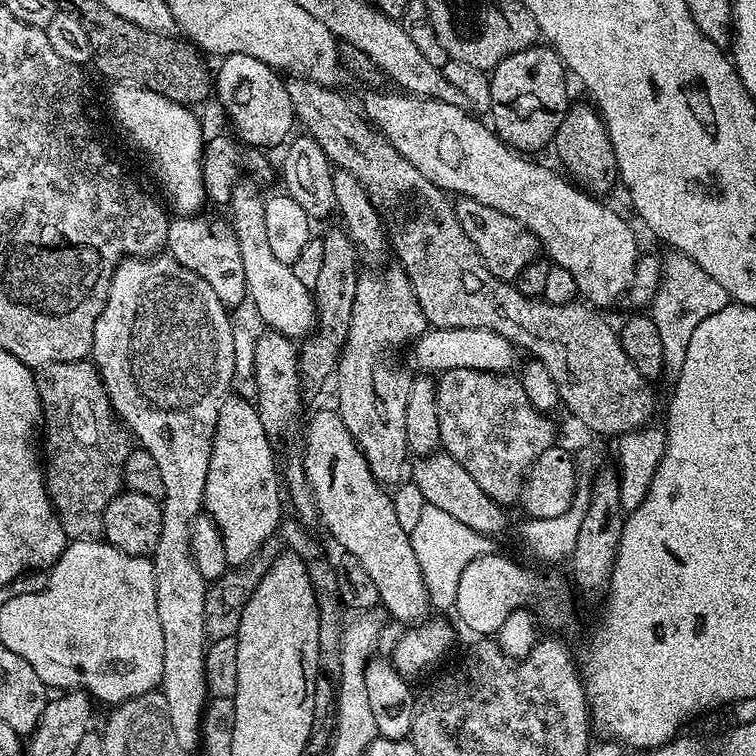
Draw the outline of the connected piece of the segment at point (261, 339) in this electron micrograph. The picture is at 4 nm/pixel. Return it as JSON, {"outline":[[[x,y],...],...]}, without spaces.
{"outline":[[[273,330],[265,331],[265,333],[265,336],[262,336],[262,334],[256,336],[256,349],[254,350],[254,374],[256,375],[254,388],[257,388],[255,405],[258,414],[262,418],[262,426],[266,430],[266,434],[269,438],[277,438],[276,436],[290,435],[295,430],[296,423],[300,420],[302,381],[298,363],[298,348],[293,337],[284,336],[281,332]]]}

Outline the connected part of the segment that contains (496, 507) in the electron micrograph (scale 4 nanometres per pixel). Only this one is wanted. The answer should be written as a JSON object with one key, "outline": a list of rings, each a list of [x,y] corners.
{"outline":[[[440,450],[416,461],[411,465],[410,476],[418,490],[422,490],[427,507],[446,510],[446,514],[458,518],[458,522],[465,523],[489,538],[495,538],[499,532],[507,530],[508,516],[504,513],[507,511],[498,502],[494,502],[494,498],[490,498],[490,494],[486,494],[486,490],[482,490],[482,486],[478,486],[470,474],[466,474],[466,470],[453,456]]]}

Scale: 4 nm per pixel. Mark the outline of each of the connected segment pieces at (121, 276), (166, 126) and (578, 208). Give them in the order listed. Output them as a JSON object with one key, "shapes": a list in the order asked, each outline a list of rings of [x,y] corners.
{"shapes":[[[[157,254],[151,258],[125,258],[116,268],[108,301],[94,328],[94,342],[90,353],[92,363],[100,370],[100,377],[108,391],[112,409],[126,425],[129,433],[138,441],[139,447],[147,450],[150,458],[154,458],[154,462],[158,462],[158,471],[162,474],[162,486],[164,487],[162,534],[158,538],[158,546],[153,550],[150,559],[154,566],[158,622],[162,622],[162,691],[166,698],[166,710],[170,714],[170,722],[174,726],[174,738],[178,738],[178,746],[182,746],[185,750],[199,749],[200,719],[204,717],[204,706],[209,699],[206,666],[204,665],[206,641],[209,639],[206,622],[204,621],[209,585],[206,583],[204,575],[200,573],[200,567],[197,566],[196,560],[192,556],[192,525],[202,515],[204,491],[206,490],[206,480],[210,470],[216,423],[220,417],[220,411],[224,408],[225,400],[233,391],[232,384],[234,385],[236,380],[236,367],[234,366],[234,334],[236,328],[228,316],[231,316],[229,309],[225,308],[222,298],[218,298],[218,294],[214,294],[214,286],[210,286],[210,282],[206,282],[206,278],[194,274],[194,270],[186,270],[186,266],[182,266],[170,254]]],[[[119,82],[111,85],[112,93],[108,100],[112,103],[112,116],[132,135],[132,140],[148,155],[156,176],[160,179],[160,188],[168,195],[167,203],[177,208],[180,214],[196,214],[201,211],[200,207],[209,199],[208,191],[204,188],[204,147],[206,135],[200,129],[196,116],[191,107],[170,102],[162,94],[158,94],[149,88],[140,88],[136,84],[122,84]]],[[[368,90],[364,96],[364,108],[362,104],[362,112],[365,117],[382,133],[388,141],[394,146],[394,150],[398,150],[398,154],[402,158],[406,158],[406,162],[410,162],[414,166],[414,170],[418,170],[422,174],[426,174],[426,178],[430,182],[434,182],[434,186],[438,186],[443,192],[455,194],[457,197],[469,196],[478,202],[482,202],[482,206],[494,206],[494,210],[502,210],[502,214],[506,214],[510,218],[514,218],[518,222],[522,222],[522,226],[526,226],[535,234],[537,240],[540,241],[543,251],[546,253],[547,259],[551,261],[555,267],[562,270],[570,270],[570,274],[574,274],[574,282],[578,282],[578,293],[589,305],[595,306],[600,310],[608,310],[611,304],[616,304],[625,299],[628,287],[632,285],[632,279],[636,273],[636,261],[638,259],[638,251],[636,252],[636,236],[632,233],[632,228],[615,212],[612,208],[604,205],[603,199],[597,198],[583,190],[581,190],[571,179],[565,178],[559,171],[551,172],[544,164],[535,164],[535,159],[529,158],[527,155],[521,154],[508,147],[495,131],[487,123],[479,124],[472,116],[467,116],[464,108],[459,108],[453,104],[447,104],[441,100],[433,100],[431,98],[421,98],[411,94],[401,94],[399,91],[392,92],[376,92],[380,90]]]]}

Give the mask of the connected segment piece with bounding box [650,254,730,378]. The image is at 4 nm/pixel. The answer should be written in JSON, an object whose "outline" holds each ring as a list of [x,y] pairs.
{"outline":[[[668,254],[662,260],[660,288],[650,305],[650,315],[654,326],[658,326],[658,334],[662,337],[664,354],[664,371],[669,377],[679,376],[682,362],[686,362],[686,350],[690,346],[690,337],[698,330],[698,322],[706,322],[710,314],[718,314],[728,305],[726,290],[722,290],[719,282],[714,282],[698,262],[688,256]]]}

